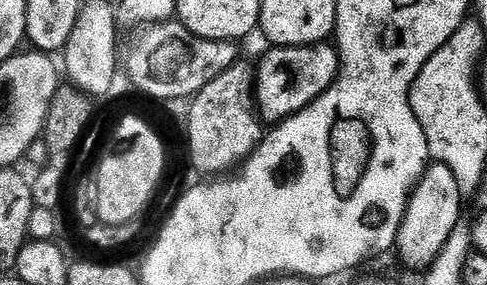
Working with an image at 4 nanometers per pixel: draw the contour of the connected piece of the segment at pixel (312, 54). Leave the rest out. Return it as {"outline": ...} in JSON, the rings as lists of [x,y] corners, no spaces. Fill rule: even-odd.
{"outline":[[[329,43],[300,48],[281,46],[269,49],[254,70],[254,80],[262,80],[262,106],[256,110],[266,124],[276,124],[306,108],[322,92],[326,92],[338,76],[338,51]]]}

